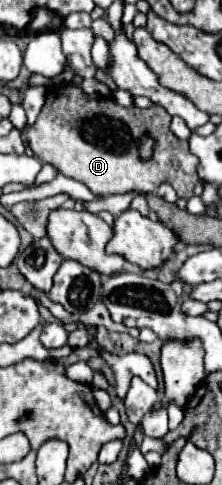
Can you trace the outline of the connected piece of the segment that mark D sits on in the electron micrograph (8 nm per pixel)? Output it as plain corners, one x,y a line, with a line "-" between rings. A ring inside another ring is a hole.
63,83
47,89
45,105
35,125
23,129
23,139
29,141
31,151
39,159
55,165
61,175
85,183
95,195
105,197
105,195
129,193
129,191
155,193
155,189
161,183
169,183
173,185
179,197
189,199
193,195
193,187
199,183
199,177
195,171
197,159
189,151
187,141
181,141
171,133
169,121
171,121
171,115
159,105
153,105
149,109
137,109
137,107
121,107
111,97
109,99
105,97
101,101
89,101
77,85
-
143,135
151,135
151,139
155,139
155,151
151,159
139,159
139,139
143,139

